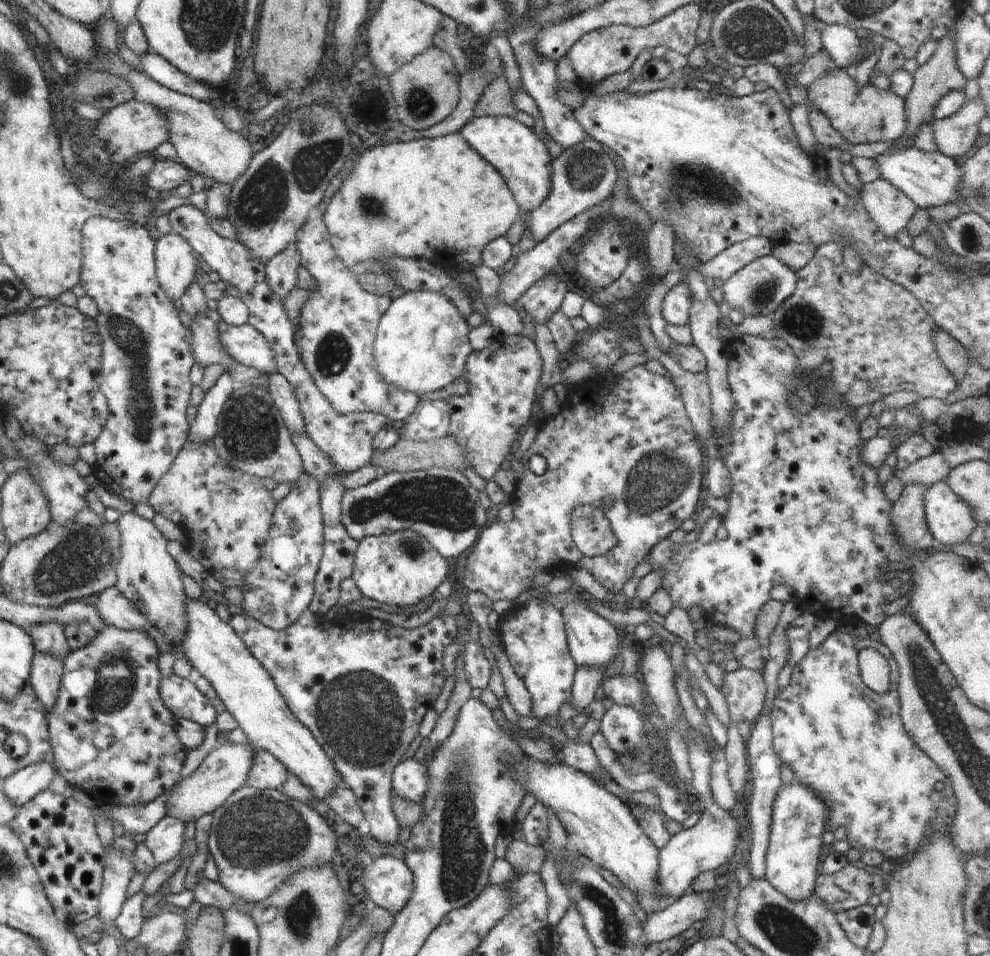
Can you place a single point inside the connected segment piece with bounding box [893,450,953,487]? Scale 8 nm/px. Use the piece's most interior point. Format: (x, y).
(931, 469)

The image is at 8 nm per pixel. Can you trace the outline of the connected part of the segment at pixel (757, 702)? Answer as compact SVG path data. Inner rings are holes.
M742 667L727 671L724 679L724 686L719 691L726 698L731 722L737 726L740 720L746 720L753 725L762 713L766 680L759 672Z

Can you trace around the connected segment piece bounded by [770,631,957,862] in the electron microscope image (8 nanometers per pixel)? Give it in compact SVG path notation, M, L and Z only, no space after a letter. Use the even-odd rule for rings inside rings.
M834 632L826 638L823 644L817 649L810 649L806 656L797 664L793 666L792 676L789 684L778 689L775 699L773 700L773 708L770 713L771 727L773 730L773 749L780 757L783 765L788 766L794 773L795 780L805 786L808 790L813 791L827 807L829 807L829 818L826 822L824 830L828 832L837 833L840 828L844 828L846 831L846 840L852 848L864 852L866 850L878 850L885 860L903 860L902 856L906 858L918 853L926 844L927 837L930 837L933 833L942 833L949 827L952 828L953 820L957 811L957 800L949 783L948 777L940 770L939 766L925 753L914 744L913 738L908 734L908 731L904 728L901 721L901 704L899 703L899 696L897 694L897 686L899 679L899 666L894 660L892 653L886 645L883 645L876 637L858 640L852 637L850 634L844 634ZM873 648L877 650L887 660L890 678L891 689L881 695L880 693L870 690L861 677L859 669L858 655L861 650Z

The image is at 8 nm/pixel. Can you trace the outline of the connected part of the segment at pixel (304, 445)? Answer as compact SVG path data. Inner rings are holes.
M294 433L291 439L302 457L303 469L306 474L314 477L321 483L326 478L326 475L332 472L333 464L316 446L316 443L311 440L308 433Z

